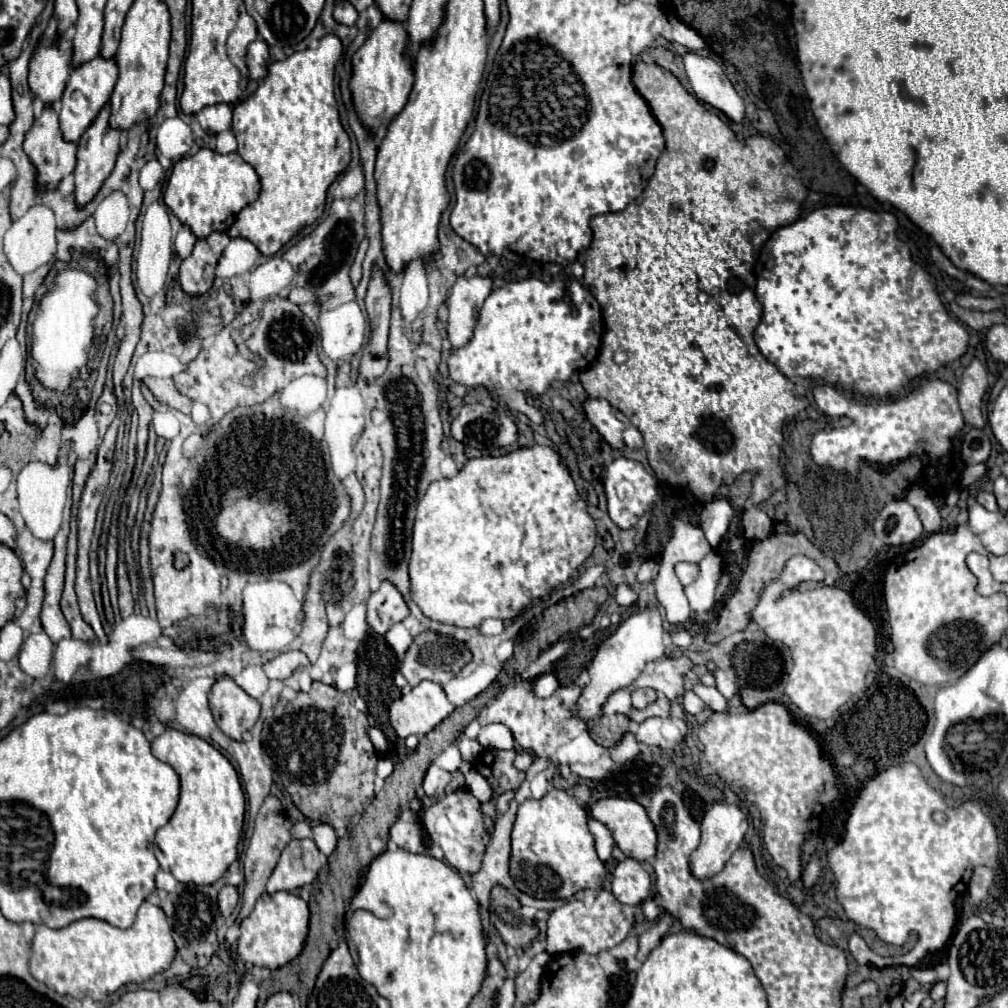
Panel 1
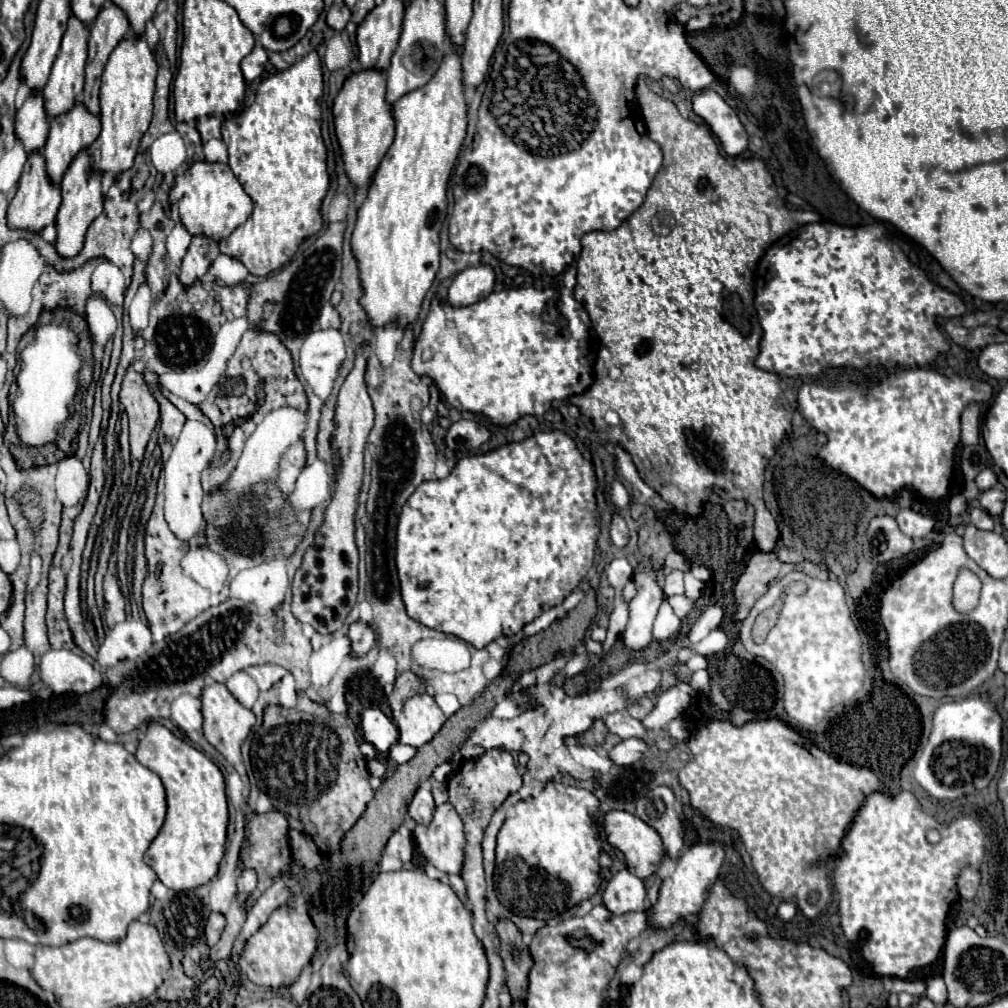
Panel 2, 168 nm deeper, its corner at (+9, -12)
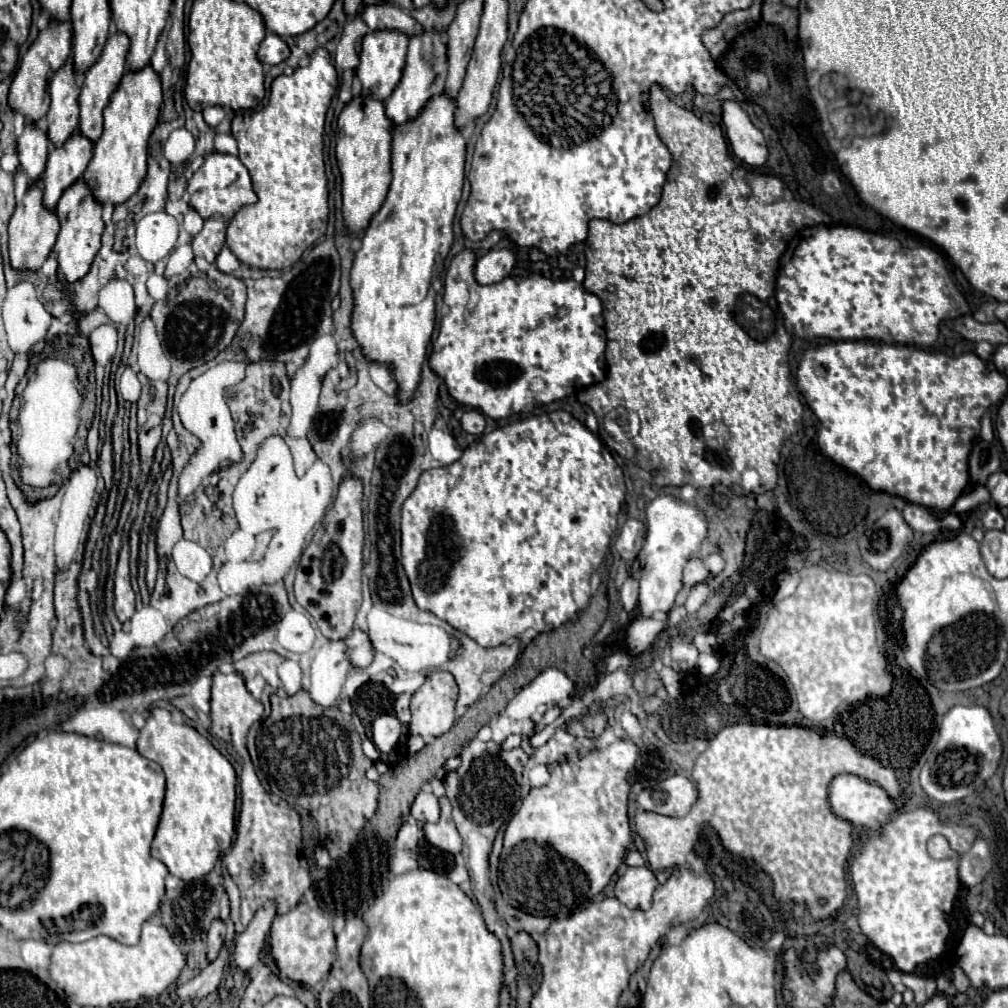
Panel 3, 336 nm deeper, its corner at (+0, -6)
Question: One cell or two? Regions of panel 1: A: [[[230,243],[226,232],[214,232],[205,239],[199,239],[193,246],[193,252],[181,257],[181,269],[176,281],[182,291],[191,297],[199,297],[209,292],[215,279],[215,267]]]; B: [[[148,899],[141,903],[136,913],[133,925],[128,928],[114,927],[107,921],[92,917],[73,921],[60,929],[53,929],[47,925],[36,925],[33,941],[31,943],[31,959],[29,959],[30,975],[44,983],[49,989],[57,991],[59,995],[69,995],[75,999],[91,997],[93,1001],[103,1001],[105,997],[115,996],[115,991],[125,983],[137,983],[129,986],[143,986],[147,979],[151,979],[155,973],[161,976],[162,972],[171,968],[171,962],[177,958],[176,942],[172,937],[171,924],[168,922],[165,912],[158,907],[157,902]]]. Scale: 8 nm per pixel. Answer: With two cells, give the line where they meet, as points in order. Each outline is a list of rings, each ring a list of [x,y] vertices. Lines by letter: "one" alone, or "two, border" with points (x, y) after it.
A: one
B: one

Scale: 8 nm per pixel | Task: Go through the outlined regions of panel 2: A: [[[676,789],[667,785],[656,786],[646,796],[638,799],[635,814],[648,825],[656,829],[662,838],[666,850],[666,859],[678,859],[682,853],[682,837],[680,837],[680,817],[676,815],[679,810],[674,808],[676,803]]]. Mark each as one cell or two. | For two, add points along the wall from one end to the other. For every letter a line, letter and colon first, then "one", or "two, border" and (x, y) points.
A: one

